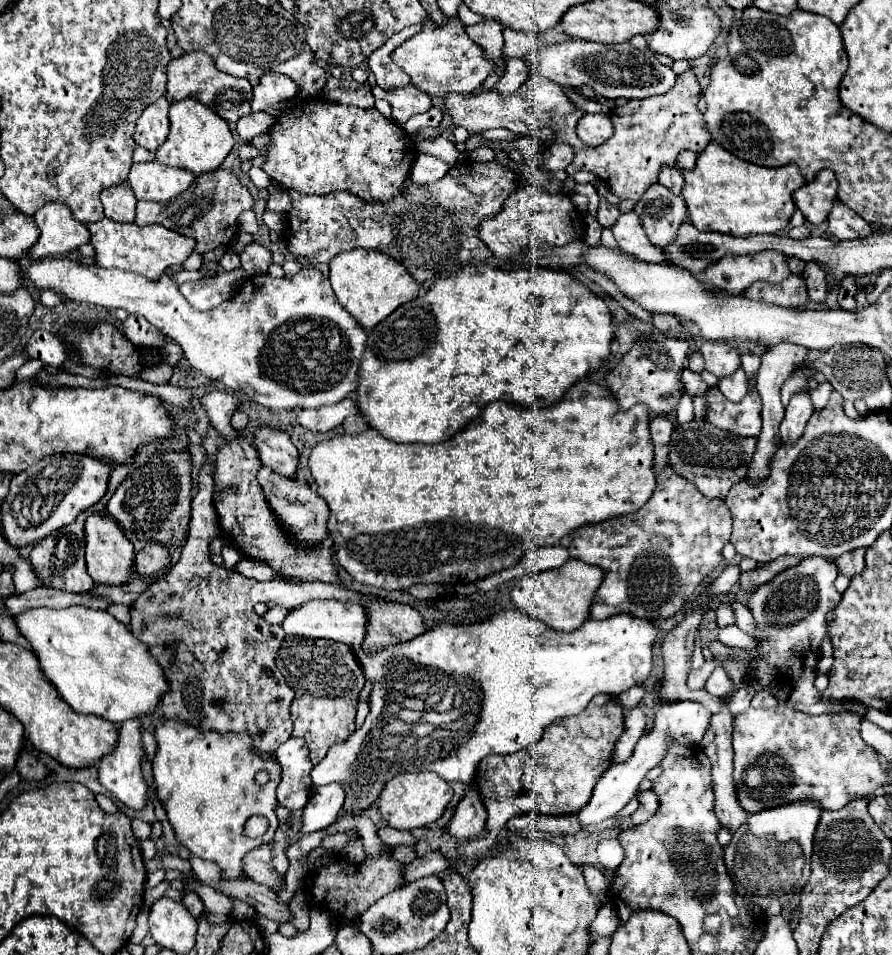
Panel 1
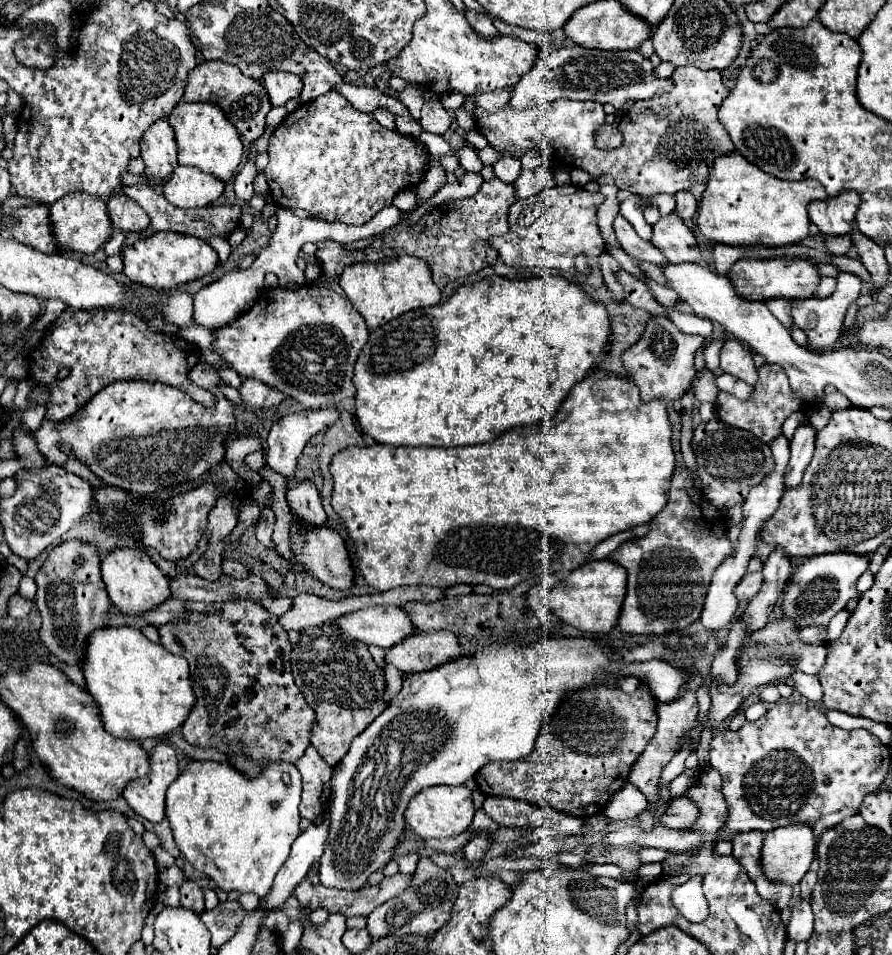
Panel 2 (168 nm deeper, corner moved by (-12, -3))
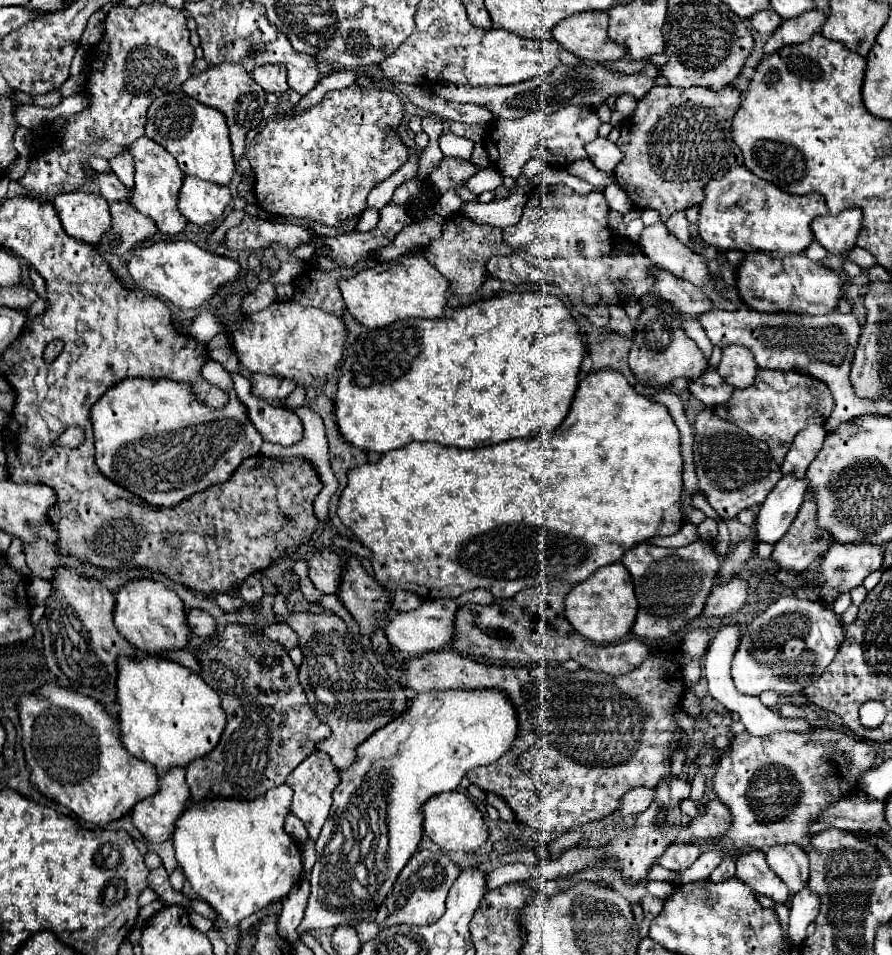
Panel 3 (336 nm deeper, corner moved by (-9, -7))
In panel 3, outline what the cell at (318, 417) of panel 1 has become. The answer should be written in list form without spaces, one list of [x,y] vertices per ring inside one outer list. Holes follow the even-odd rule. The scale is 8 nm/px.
[[[230,373],[230,377],[234,381],[234,389],[236,389],[238,397],[248,407],[250,421],[260,431],[264,441],[280,443],[280,445],[294,445],[294,443],[302,441],[304,425],[296,413],[272,407],[260,399],[254,399],[250,395],[250,381],[244,375]]]

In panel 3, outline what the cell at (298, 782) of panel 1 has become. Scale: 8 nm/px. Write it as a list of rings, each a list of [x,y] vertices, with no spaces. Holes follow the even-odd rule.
[[[314,751],[308,759],[304,759],[288,777],[286,777],[286,783],[294,789],[294,797],[292,797],[292,813],[304,821],[308,833],[310,833],[310,839],[316,841],[318,839],[318,833],[324,825],[324,821],[328,819],[328,811],[330,811],[330,805],[332,805],[332,791],[334,787],[338,785],[338,777],[340,771],[332,767],[330,759],[326,753],[322,751]]]

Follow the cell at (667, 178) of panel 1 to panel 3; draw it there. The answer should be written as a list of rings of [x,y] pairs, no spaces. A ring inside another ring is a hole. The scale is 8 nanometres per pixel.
[[[676,211],[676,213],[666,221],[666,225],[670,227],[672,235],[678,235],[678,239],[680,239],[682,243],[686,243],[688,247],[694,249],[694,245],[692,245],[692,235],[690,235],[688,221],[686,221],[686,213],[684,213],[684,211]]]

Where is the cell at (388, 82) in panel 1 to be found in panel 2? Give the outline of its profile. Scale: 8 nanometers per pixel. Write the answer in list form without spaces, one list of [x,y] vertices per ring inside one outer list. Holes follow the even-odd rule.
[[[411,83],[409,89],[405,89],[405,91],[399,93],[399,99],[407,105],[407,109],[409,109],[411,115],[413,115],[413,119],[419,121],[419,117],[421,117],[421,107],[423,107],[423,91],[421,91],[421,87],[415,85],[415,83]]]

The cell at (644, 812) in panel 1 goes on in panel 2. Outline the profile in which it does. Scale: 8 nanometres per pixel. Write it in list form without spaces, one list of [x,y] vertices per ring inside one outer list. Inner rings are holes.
[[[677,797],[667,807],[667,813],[661,817],[661,823],[673,829],[689,829],[697,821],[697,815],[699,807],[689,797]]]

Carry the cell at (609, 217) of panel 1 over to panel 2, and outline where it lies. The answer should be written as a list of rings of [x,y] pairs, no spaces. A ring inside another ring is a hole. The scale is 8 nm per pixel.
[[[617,215],[617,217],[615,217],[613,227],[615,227],[615,235],[617,235],[623,251],[625,251],[627,255],[631,255],[633,259],[647,261],[647,263],[653,263],[653,265],[657,265],[657,267],[663,267],[665,263],[669,263],[669,261],[661,255],[661,251],[657,251],[649,241],[643,241],[643,239],[639,239],[639,237],[635,235],[631,223],[629,223],[627,219],[623,219],[623,215]]]

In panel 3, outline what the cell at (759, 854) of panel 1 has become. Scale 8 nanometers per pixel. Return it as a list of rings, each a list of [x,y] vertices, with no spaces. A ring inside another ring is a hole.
[[[774,845],[766,851],[770,869],[788,885],[790,893],[796,893],[808,885],[808,855],[802,847]]]

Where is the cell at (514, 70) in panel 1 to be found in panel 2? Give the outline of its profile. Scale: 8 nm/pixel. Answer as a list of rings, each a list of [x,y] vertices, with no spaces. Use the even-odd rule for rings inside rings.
[[[509,87],[501,89],[501,91],[491,91],[491,93],[481,93],[481,95],[473,95],[473,101],[477,107],[485,109],[485,111],[499,111],[507,105],[509,101]]]

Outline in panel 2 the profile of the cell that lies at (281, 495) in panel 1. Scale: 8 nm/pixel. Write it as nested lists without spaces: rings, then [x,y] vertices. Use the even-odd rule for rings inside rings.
[[[293,521],[291,523],[291,549],[297,557],[297,565],[303,565],[305,571],[311,573],[315,579],[319,579],[325,585],[339,589],[339,591],[349,591],[353,587],[355,573],[353,573],[351,557],[345,547],[345,541],[341,539],[341,535],[337,531],[333,531],[329,527],[301,531],[301,527],[297,527],[297,521]]]

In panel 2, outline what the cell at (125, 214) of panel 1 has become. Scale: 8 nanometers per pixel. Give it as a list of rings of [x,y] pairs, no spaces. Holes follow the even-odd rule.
[[[113,193],[107,201],[107,211],[113,223],[113,229],[121,229],[121,231],[145,231],[151,223],[149,215],[137,205],[133,203],[133,199]]]

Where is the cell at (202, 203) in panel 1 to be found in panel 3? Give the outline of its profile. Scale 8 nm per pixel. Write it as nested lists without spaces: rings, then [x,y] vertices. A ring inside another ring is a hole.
[[[98,173],[94,179],[100,187],[100,195],[106,201],[132,201],[132,189],[124,187],[122,181],[114,173]]]

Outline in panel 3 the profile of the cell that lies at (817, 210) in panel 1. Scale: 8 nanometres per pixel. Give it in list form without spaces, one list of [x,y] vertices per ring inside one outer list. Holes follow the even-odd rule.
[[[844,209],[838,215],[816,217],[812,223],[812,233],[816,241],[830,253],[844,255],[856,245],[856,237],[862,225],[862,211]]]

